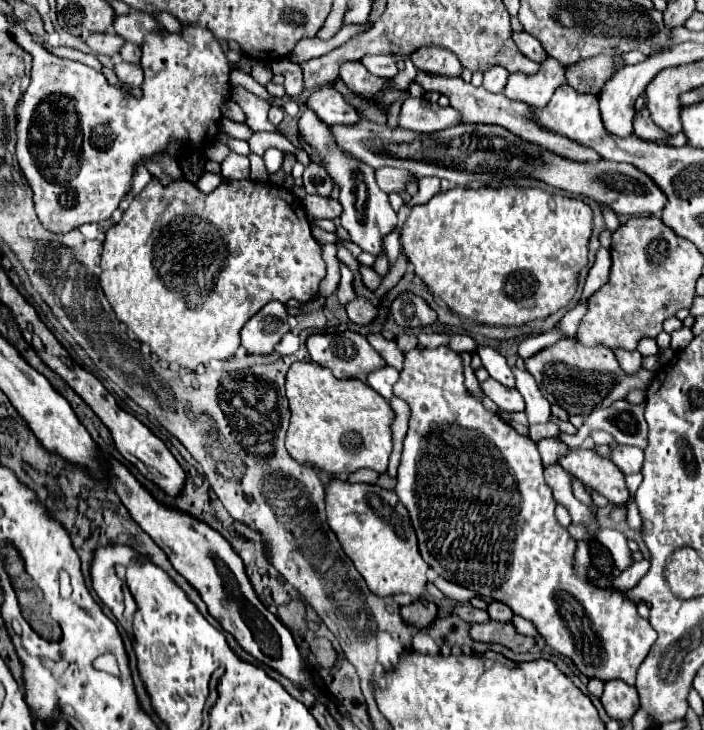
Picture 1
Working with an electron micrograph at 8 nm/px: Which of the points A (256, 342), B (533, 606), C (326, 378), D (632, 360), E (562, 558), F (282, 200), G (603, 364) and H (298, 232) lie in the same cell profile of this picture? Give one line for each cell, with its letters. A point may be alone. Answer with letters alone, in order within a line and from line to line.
A
B E
C
D
F H
G

